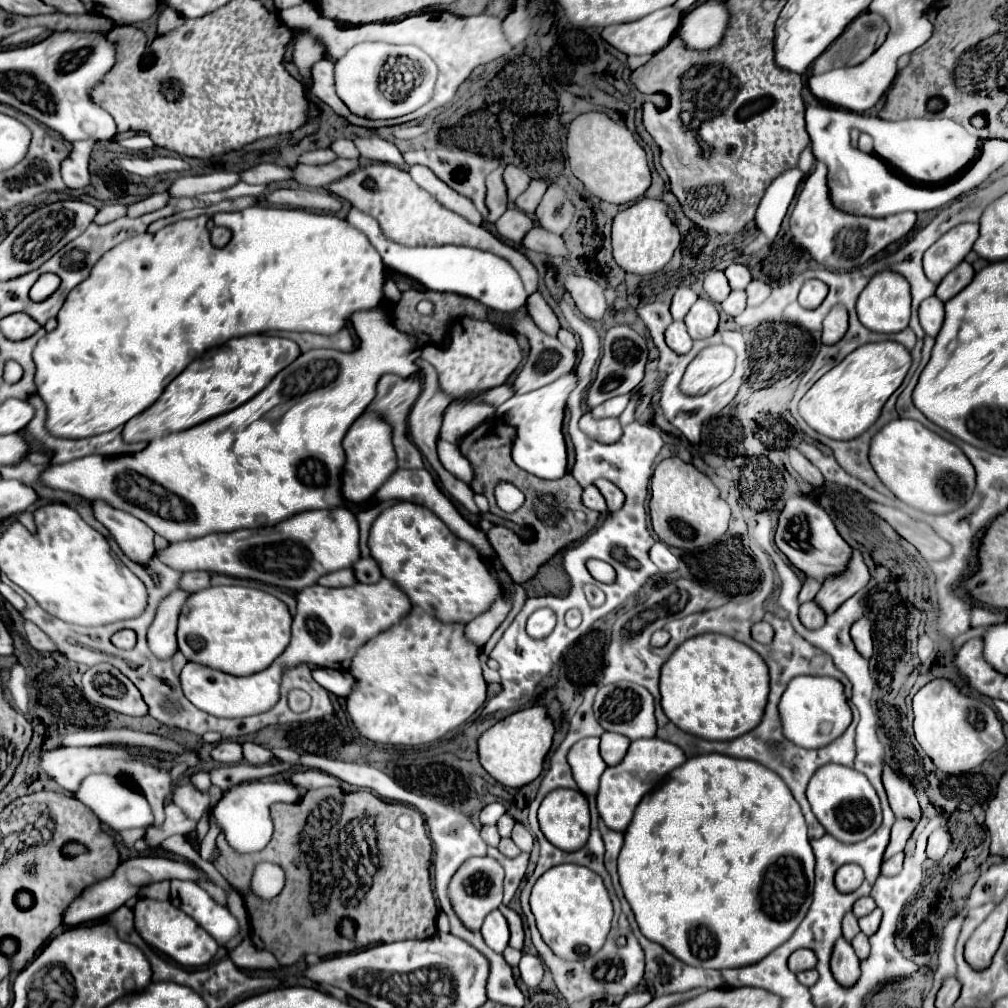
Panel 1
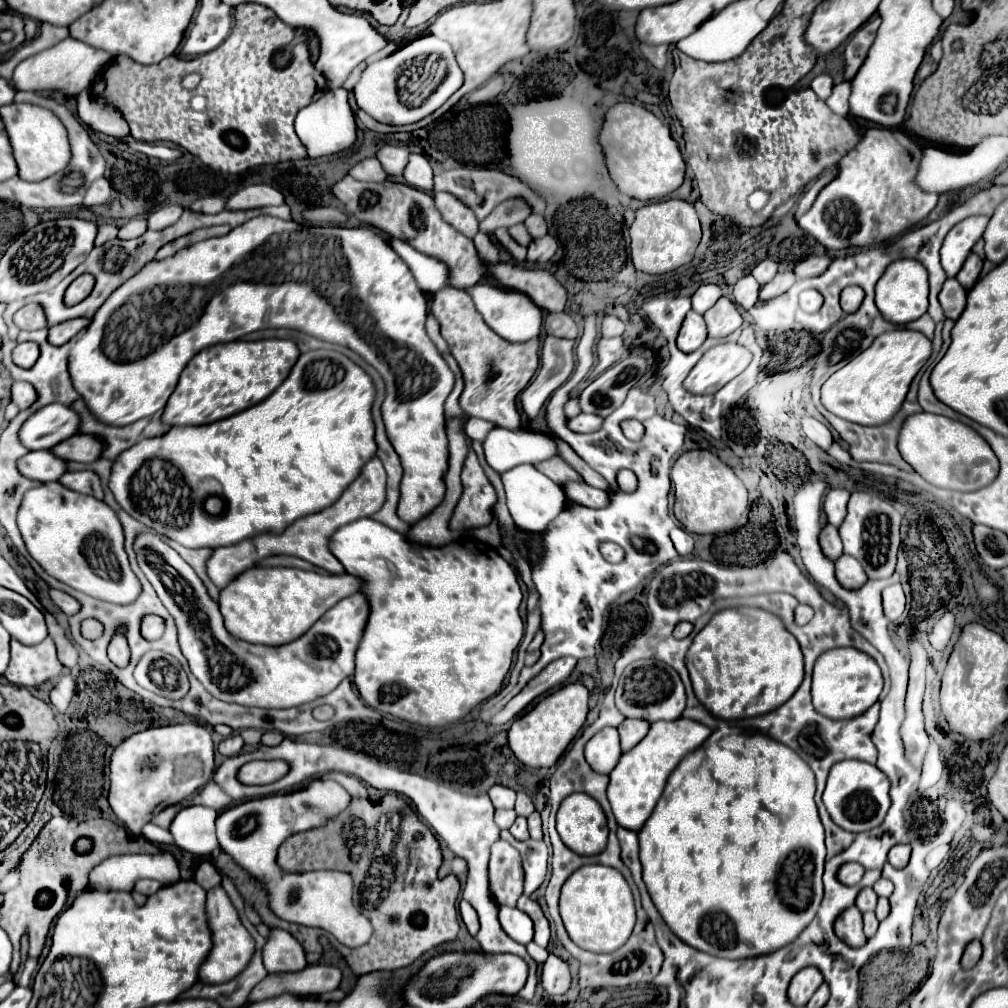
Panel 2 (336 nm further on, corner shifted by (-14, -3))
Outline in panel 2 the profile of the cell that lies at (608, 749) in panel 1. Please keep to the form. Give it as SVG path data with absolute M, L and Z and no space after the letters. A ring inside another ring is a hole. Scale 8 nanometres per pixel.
M626 718L626 720L618 726L622 752L632 750L632 748L648 734L648 728L650 728L650 724L644 722L644 720L630 720L630 718Z

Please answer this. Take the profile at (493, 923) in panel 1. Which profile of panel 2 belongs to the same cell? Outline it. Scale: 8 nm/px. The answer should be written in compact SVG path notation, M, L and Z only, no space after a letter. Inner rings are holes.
M502 906L500 908L500 924L504 928L504 932L516 940L518 944L528 944L532 940L534 928L532 928L532 920L528 914L524 914L518 908L508 908Z

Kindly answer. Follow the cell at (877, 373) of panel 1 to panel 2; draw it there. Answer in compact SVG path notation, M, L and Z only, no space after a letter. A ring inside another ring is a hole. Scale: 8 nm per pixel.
M892 330L880 334L870 348L834 372L822 386L822 406L838 418L860 426L882 426L900 410L908 386L932 354L932 342L914 330Z

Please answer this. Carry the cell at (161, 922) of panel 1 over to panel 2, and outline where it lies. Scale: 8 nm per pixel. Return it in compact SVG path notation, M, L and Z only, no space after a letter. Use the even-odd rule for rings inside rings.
M222 886L216 890L210 890L206 896L206 916L208 916L208 926L212 932L212 950L208 952L204 964L198 970L198 978L202 982L228 982L228 978L234 978L244 970L248 960L254 954L254 940L248 934L248 930L242 926L238 912L234 910L228 894L224 892Z

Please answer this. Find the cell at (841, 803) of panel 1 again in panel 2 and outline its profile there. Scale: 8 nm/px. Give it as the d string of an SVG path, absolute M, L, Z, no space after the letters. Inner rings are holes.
M844 760L832 766L822 800L830 818L840 828L858 834L858 832L872 830L884 822L890 808L888 792L890 792L890 780L876 766L860 762L860 760Z

